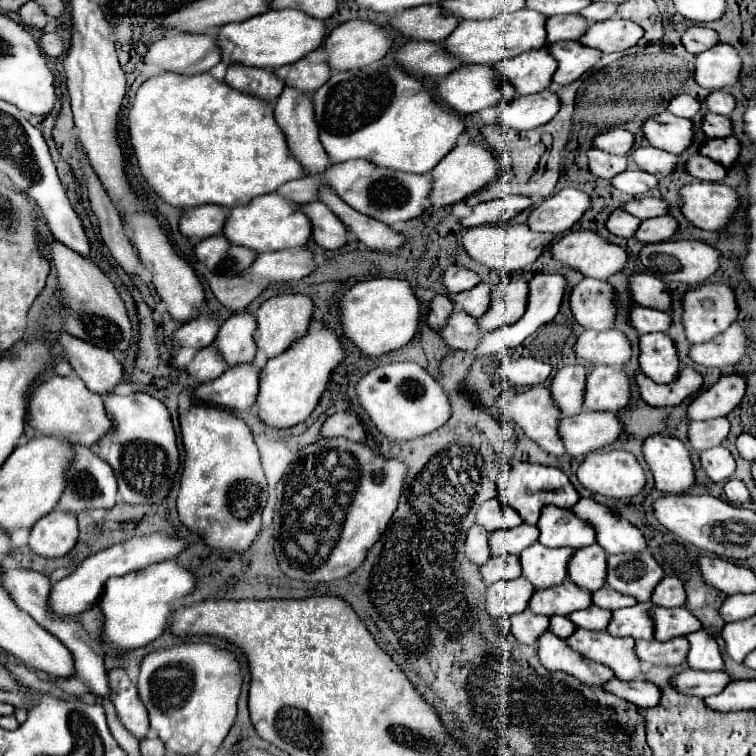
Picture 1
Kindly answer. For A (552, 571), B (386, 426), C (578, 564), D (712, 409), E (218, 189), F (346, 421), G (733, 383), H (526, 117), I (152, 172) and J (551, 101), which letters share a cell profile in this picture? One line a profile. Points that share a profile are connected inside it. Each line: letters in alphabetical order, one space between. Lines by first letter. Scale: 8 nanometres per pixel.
A
B
C
D G
E I
F
H J

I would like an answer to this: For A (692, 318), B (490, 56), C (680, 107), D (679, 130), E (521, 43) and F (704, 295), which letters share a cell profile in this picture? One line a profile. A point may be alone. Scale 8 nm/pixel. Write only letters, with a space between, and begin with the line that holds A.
A F
B E
C
D

